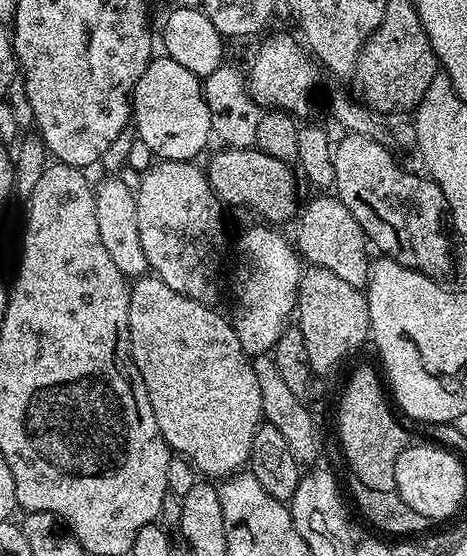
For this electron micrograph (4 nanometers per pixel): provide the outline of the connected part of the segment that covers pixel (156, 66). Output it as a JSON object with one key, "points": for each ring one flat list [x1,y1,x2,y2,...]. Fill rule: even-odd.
{"points":[[165,56,155,57,144,68,140,80,134,85,132,95,132,126,137,137,148,144,155,159,168,162,188,162,197,159,197,154,206,146,206,141,211,141,210,117,208,104,202,95,202,82,188,68,176,64,176,60]]}

